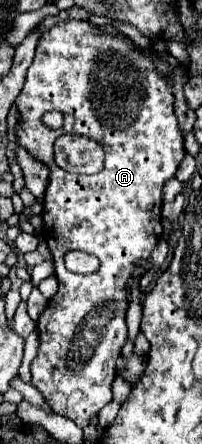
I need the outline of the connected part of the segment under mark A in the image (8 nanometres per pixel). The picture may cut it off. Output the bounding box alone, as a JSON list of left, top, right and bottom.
[16,20,184,428]

